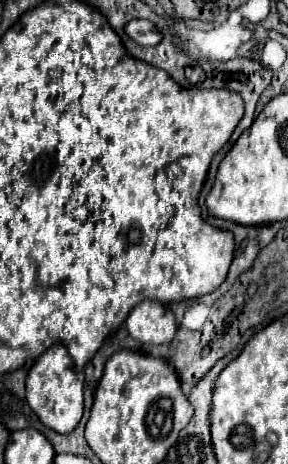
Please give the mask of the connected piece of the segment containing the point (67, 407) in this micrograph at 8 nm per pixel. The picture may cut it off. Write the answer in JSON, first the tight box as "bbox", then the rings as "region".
{"bbox":[26,345,84,433],"region":[[[54,345],[50,347],[50,351],[42,353],[32,365],[26,379],[26,401],[46,427],[58,433],[70,433],[82,419],[84,409],[82,389],[84,389],[84,373],[76,369],[76,365],[66,353],[66,347]]]}

